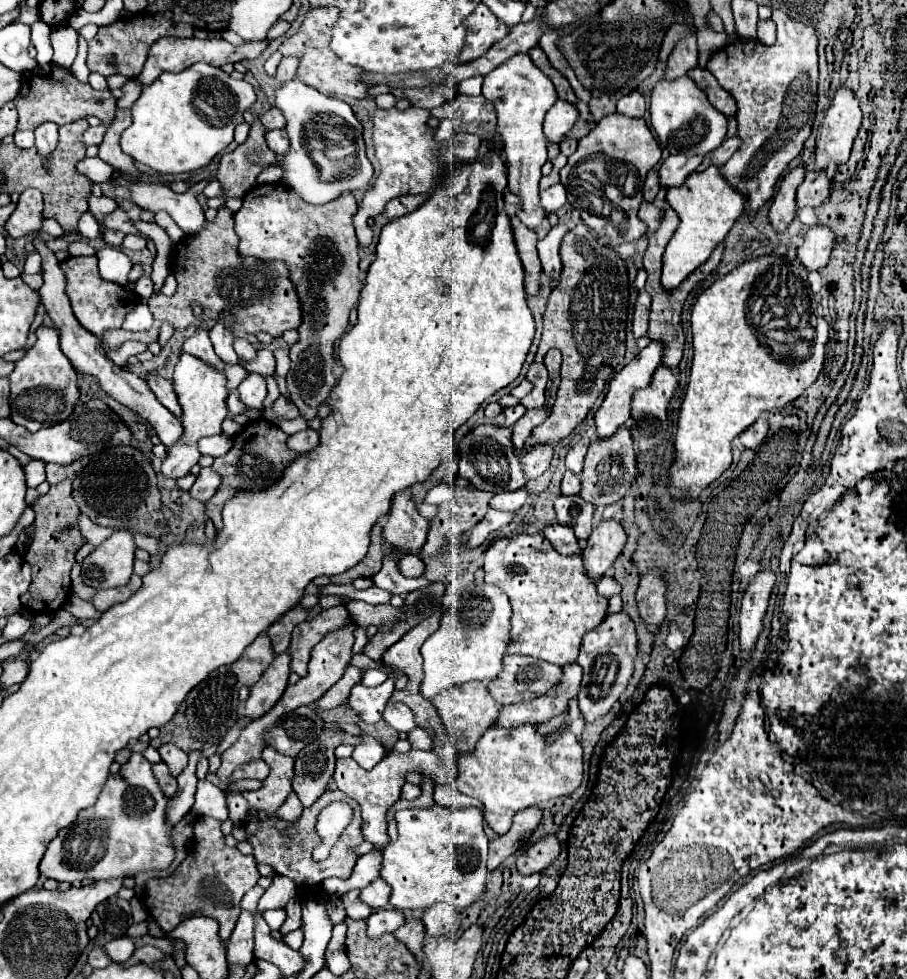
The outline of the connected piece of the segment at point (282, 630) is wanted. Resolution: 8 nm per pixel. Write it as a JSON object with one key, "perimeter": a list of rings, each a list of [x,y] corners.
{"perimeter":[[[297,605],[297,607],[291,609],[289,613],[285,613],[273,627],[267,629],[267,635],[271,637],[275,655],[287,651],[289,641],[291,641],[291,631],[295,629],[295,625],[299,625],[299,623],[305,621],[305,619],[307,619],[307,609],[303,609],[301,605]]]}

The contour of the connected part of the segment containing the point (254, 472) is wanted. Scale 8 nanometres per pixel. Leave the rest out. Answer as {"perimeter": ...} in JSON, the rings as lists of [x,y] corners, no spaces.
{"perimeter":[[[257,419],[245,425],[243,431],[233,437],[233,447],[229,449],[227,455],[213,461],[211,467],[221,475],[221,485],[217,493],[205,503],[205,513],[215,523],[217,529],[223,527],[221,509],[233,493],[243,491],[243,489],[265,489],[273,485],[275,481],[279,481],[279,477],[283,475],[283,469],[297,457],[297,453],[293,453],[285,445],[285,441],[287,441],[287,435],[279,427],[275,427],[273,423],[265,419]]]}

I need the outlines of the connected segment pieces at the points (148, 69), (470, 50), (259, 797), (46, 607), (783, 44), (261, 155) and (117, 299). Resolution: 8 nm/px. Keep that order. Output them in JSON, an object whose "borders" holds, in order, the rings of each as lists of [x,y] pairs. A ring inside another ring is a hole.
{"borders":[[[[161,37],[157,43],[151,45],[149,49],[149,57],[147,57],[147,63],[145,63],[145,69],[141,71],[139,75],[139,81],[143,85],[149,85],[153,79],[157,79],[161,75],[161,71],[183,71],[187,67],[191,67],[193,63],[197,61],[203,61],[203,63],[209,63],[213,67],[221,67],[225,63],[237,63],[237,61],[245,61],[245,59],[257,59],[265,47],[269,45],[269,39],[263,39],[263,41],[245,41],[243,45],[231,45],[227,43],[225,39],[173,39],[173,37]]],[[[483,3],[477,5],[477,9],[465,17],[465,27],[467,27],[467,37],[465,37],[465,47],[461,53],[457,53],[451,63],[469,63],[483,53],[497,41],[505,39],[511,31],[511,27],[495,17],[495,13],[485,7]]],[[[265,747],[261,753],[261,759],[265,763],[269,763],[271,773],[269,777],[263,781],[263,787],[257,791],[243,791],[243,797],[249,803],[249,817],[245,823],[245,831],[247,831],[247,843],[253,847],[253,855],[257,859],[257,863],[267,863],[273,867],[275,873],[293,879],[295,887],[297,887],[297,897],[299,893],[319,893],[321,885],[325,879],[329,877],[339,877],[339,879],[347,879],[347,875],[353,873],[353,867],[357,863],[355,853],[351,851],[351,845],[359,845],[363,841],[361,837],[361,811],[359,805],[345,797],[345,793],[341,791],[325,791],[315,805],[305,807],[301,817],[295,823],[287,823],[283,819],[279,819],[275,813],[277,809],[283,805],[283,801],[287,799],[289,791],[291,791],[291,779],[293,779],[293,757],[285,757],[279,755],[275,749]],[[333,801],[343,801],[353,809],[353,819],[351,823],[345,827],[343,835],[337,839],[337,843],[333,845],[329,857],[321,863],[313,863],[311,861],[311,851],[313,847],[319,843],[319,835],[313,831],[319,813],[323,811],[323,807],[327,807]],[[303,819],[303,821],[301,821]]],[[[59,481],[51,485],[47,495],[41,495],[31,509],[35,511],[35,531],[31,537],[31,543],[23,555],[23,559],[31,565],[33,581],[27,589],[27,593],[21,595],[21,603],[25,609],[31,609],[35,613],[53,613],[63,607],[69,591],[71,591],[71,579],[69,571],[75,561],[75,553],[85,545],[85,537],[77,529],[79,525],[79,505],[71,497],[71,481]]],[[[773,11],[777,43],[767,47],[757,41],[737,39],[717,51],[707,69],[719,85],[737,101],[739,149],[719,167],[719,173],[747,197],[747,213],[753,217],[775,193],[775,183],[787,165],[801,153],[815,117],[817,101],[817,35],[811,25],[793,21]]],[[[255,117],[247,141],[223,153],[219,161],[217,179],[225,187],[225,199],[243,197],[257,183],[257,175],[269,165],[277,165],[277,155],[267,147],[265,127]]],[[[95,255],[93,257],[69,257],[69,259],[61,261],[59,267],[63,269],[65,279],[67,279],[65,293],[71,299],[73,313],[75,313],[77,321],[89,333],[93,333],[97,337],[101,337],[103,331],[107,331],[107,329],[119,329],[125,315],[139,303],[137,293],[129,293],[129,289],[125,289],[121,285],[113,285],[111,281],[101,279]]]]}

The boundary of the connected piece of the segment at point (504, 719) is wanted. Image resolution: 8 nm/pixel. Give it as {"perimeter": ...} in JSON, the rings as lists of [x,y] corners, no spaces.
{"perimeter":[[[569,663],[563,667],[561,681],[549,689],[543,697],[533,701],[523,701],[515,705],[505,705],[499,713],[499,727],[513,727],[523,723],[545,723],[551,717],[563,713],[571,697],[577,695],[581,683],[581,667],[577,663]]]}

